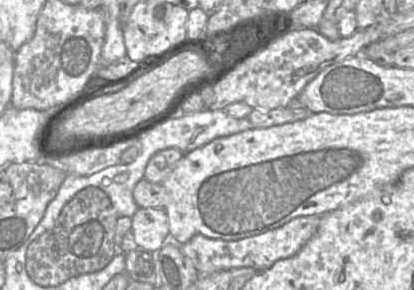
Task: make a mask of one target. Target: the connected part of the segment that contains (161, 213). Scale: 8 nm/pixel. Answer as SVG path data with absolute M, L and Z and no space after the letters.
M139 208L132 217L135 241L144 251L157 253L170 241L168 216L162 208Z

